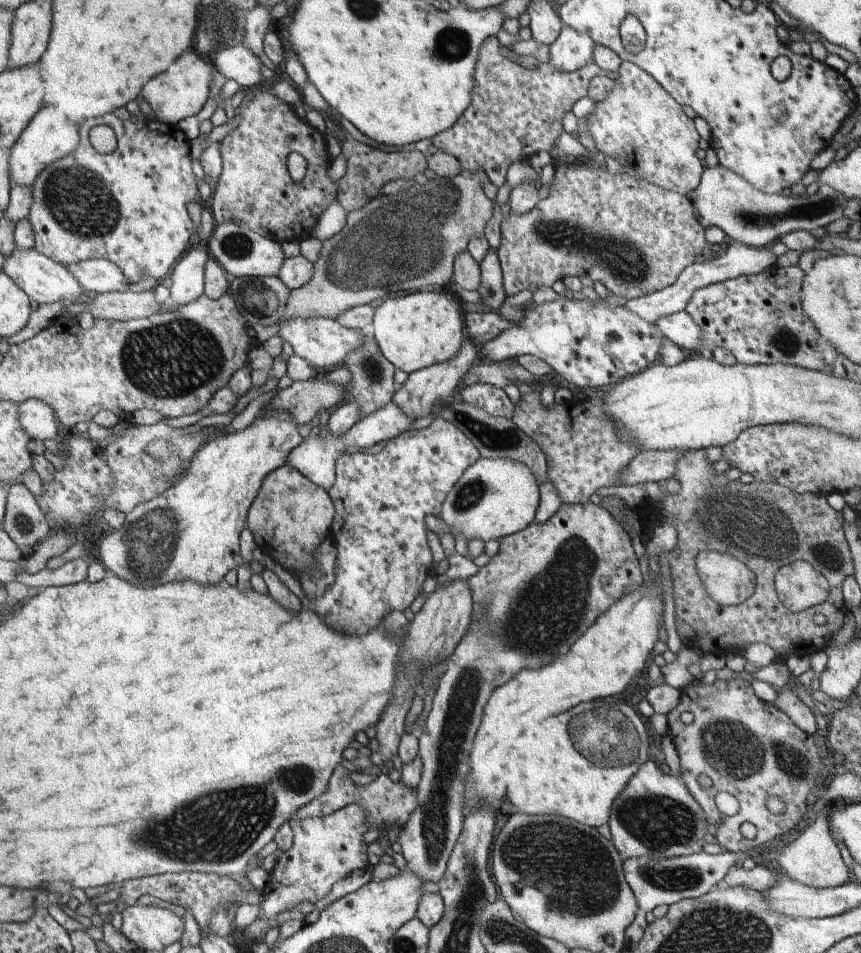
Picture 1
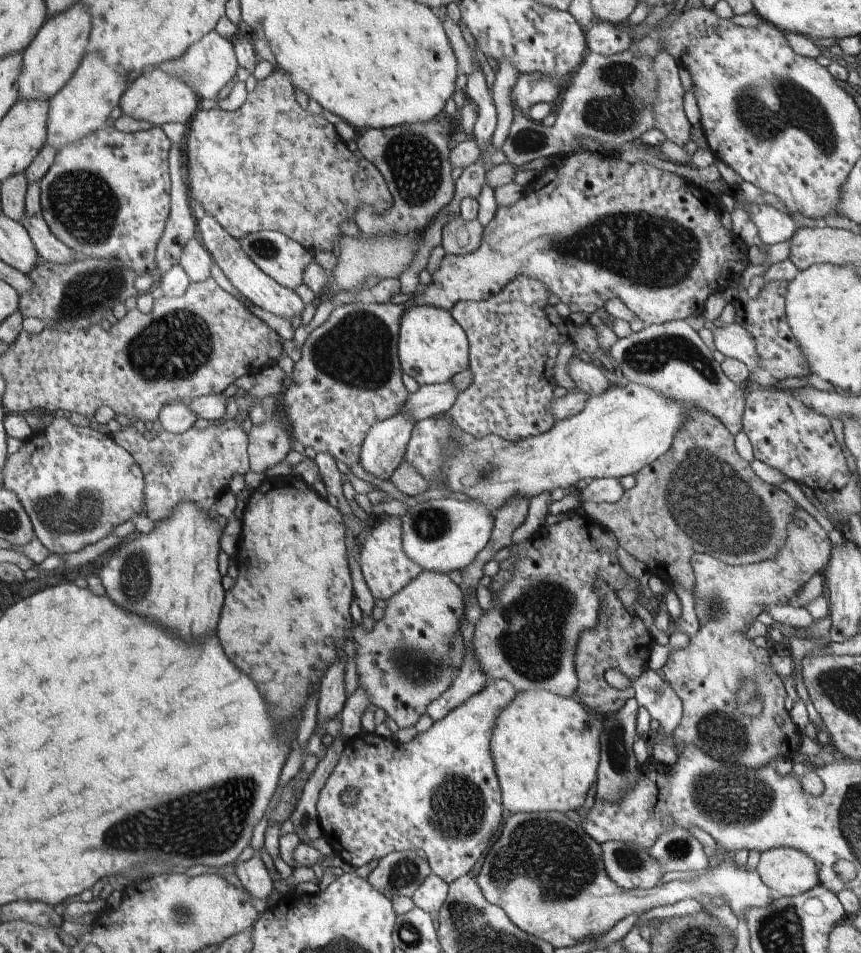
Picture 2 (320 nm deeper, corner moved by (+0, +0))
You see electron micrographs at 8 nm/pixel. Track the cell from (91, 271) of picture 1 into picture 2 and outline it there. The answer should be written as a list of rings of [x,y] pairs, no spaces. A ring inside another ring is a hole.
[[[22,216],[20,223],[24,224],[37,248],[38,257],[52,264],[70,264],[77,259],[77,252],[55,238],[48,229],[44,218],[36,216]]]

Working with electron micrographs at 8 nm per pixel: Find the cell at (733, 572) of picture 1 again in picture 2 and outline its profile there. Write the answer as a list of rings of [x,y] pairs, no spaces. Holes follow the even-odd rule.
[[[796,505],[794,516],[787,528],[786,542],[776,558],[754,562],[750,565],[730,565],[715,560],[706,554],[694,554],[691,566],[695,577],[694,608],[700,630],[690,636],[690,642],[682,650],[673,650],[668,662],[661,668],[662,678],[678,694],[682,700],[683,716],[673,738],[678,745],[696,746],[702,754],[708,754],[714,760],[738,762],[746,768],[762,768],[766,764],[775,766],[776,758],[793,758],[798,754],[802,742],[802,734],[794,726],[790,712],[785,708],[786,688],[781,677],[770,666],[770,654],[765,648],[757,648],[747,635],[750,622],[760,615],[770,604],[785,604],[792,594],[796,594],[805,586],[814,574],[821,573],[828,564],[832,544],[827,534],[820,529],[818,522]],[[744,682],[754,682],[758,688],[758,696],[762,700],[762,712],[758,716],[746,716],[738,710],[736,694],[744,686]]]

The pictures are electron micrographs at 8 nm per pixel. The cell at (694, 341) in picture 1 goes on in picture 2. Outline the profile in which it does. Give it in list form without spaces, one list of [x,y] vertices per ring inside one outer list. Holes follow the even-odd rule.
[[[728,324],[717,328],[711,326],[714,346],[726,357],[732,357],[746,364],[749,371],[758,368],[758,352],[754,338],[740,324]]]

